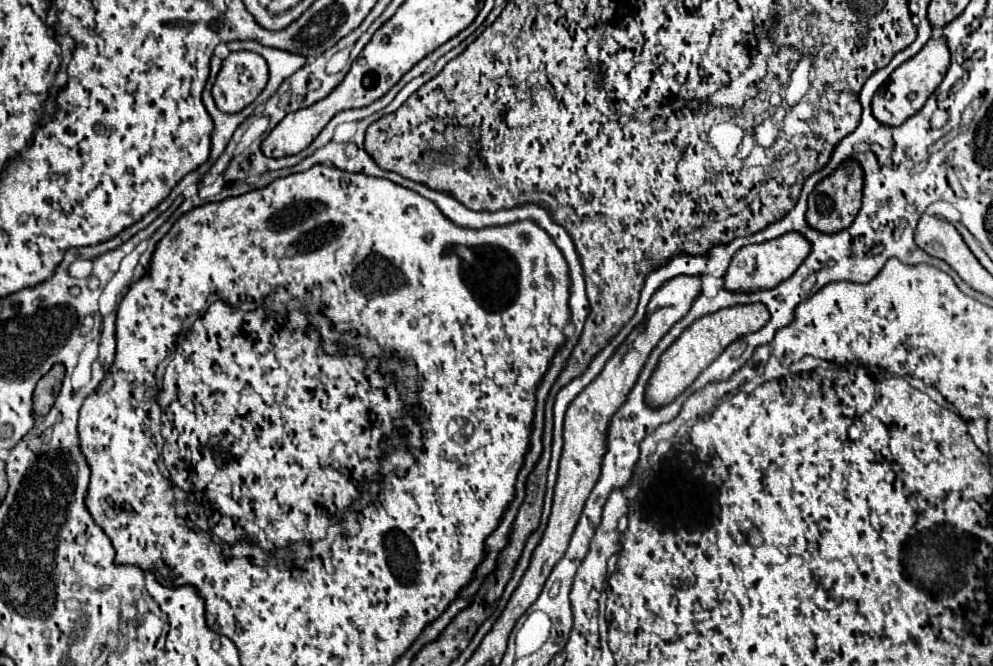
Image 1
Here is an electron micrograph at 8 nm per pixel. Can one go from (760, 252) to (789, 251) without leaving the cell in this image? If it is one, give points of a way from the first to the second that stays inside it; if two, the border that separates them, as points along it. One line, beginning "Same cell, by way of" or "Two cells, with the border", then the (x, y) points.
Same cell, by way of (775, 253)

